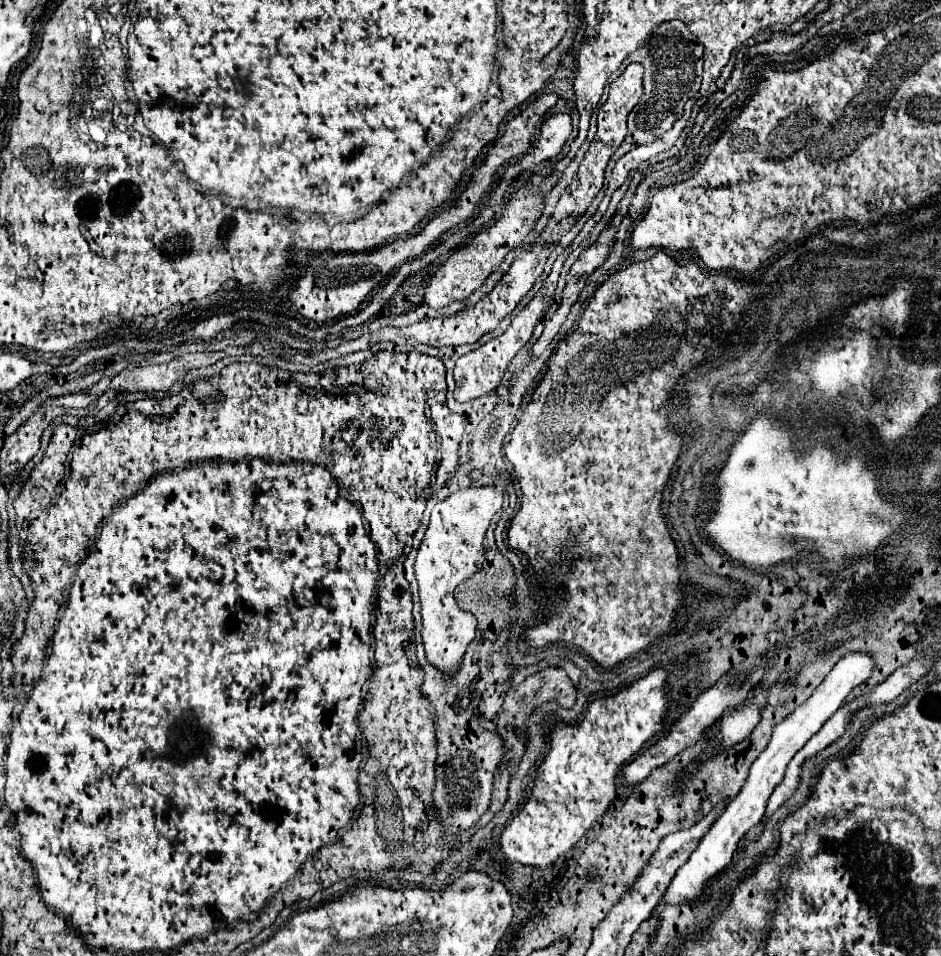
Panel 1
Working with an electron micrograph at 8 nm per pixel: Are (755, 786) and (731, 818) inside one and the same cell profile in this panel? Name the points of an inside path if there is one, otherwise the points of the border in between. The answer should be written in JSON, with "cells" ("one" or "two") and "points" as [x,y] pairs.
{"cells":"one","points":[[738,815]]}

